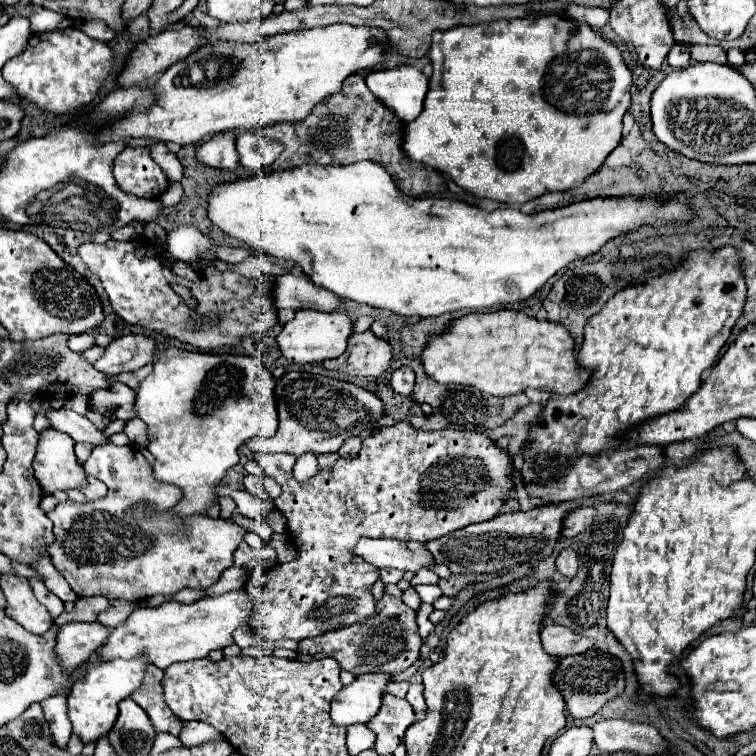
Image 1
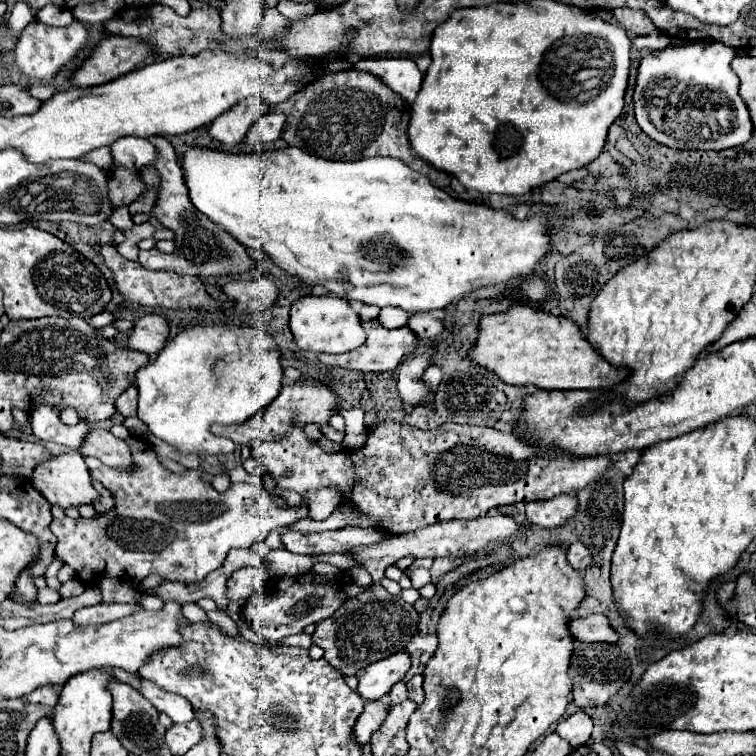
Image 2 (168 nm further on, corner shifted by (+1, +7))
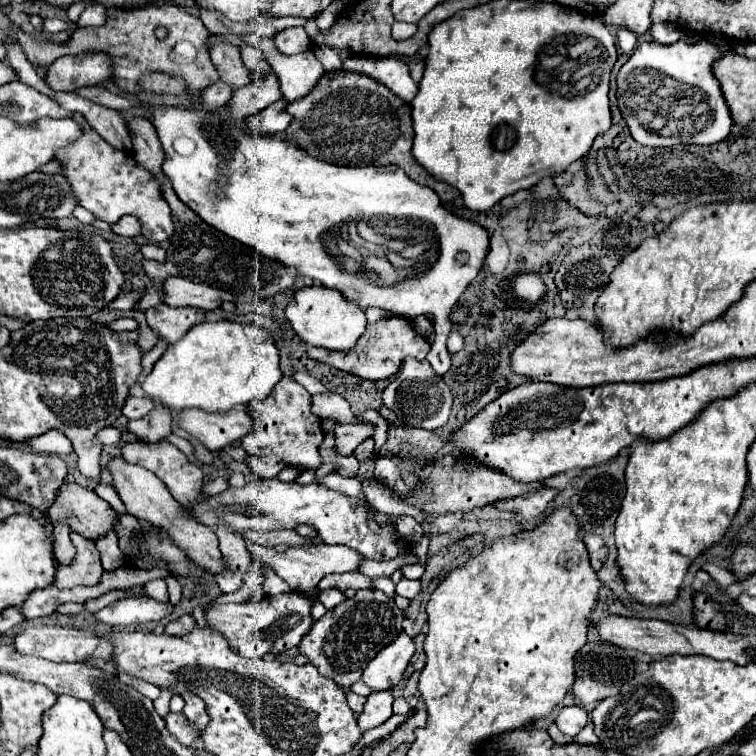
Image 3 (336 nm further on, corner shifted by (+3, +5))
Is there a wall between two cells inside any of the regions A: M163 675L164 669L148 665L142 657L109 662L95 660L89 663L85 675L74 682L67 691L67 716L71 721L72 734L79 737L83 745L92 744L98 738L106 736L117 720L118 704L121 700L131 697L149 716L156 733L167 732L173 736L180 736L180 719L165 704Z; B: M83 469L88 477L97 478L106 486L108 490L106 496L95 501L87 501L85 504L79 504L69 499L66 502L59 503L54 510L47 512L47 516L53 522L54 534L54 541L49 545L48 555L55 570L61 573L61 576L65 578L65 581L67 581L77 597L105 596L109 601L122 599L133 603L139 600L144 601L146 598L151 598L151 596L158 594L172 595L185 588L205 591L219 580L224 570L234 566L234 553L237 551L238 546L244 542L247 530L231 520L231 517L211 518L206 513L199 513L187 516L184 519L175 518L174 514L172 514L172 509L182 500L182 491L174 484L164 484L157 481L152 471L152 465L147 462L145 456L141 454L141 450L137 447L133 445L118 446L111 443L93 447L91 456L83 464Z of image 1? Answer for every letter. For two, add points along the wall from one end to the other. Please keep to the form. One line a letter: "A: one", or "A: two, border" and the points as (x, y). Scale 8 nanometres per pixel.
A: two, border (148, 665), (145, 668), (140, 686), (131, 696)
B: one

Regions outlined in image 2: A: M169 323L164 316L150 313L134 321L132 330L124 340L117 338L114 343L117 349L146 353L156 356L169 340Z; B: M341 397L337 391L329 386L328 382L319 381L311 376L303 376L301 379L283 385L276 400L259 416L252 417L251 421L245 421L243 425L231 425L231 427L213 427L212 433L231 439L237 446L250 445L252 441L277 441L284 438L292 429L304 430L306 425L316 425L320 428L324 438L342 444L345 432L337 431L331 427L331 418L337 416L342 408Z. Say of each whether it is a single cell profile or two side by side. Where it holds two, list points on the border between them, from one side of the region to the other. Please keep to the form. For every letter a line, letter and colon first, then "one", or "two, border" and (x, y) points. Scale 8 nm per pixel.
A: one
B: one

